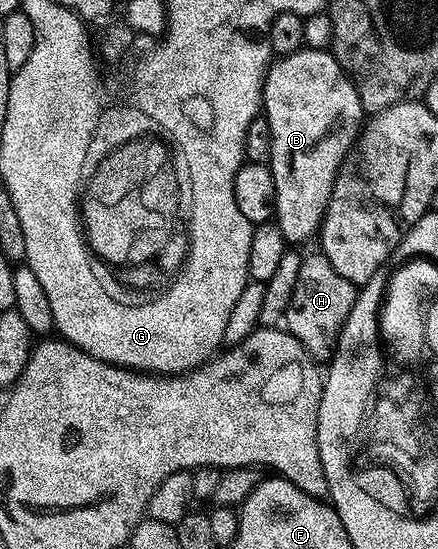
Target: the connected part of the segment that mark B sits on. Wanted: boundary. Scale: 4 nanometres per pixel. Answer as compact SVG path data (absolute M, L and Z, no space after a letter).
M299 49L285 57L276 57L264 74L262 115L268 120L272 136L270 168L276 192L274 223L289 243L304 241L319 230L332 194L332 184L340 164L344 162L356 138L362 132L366 114L358 99L358 91L344 69L328 49Z

